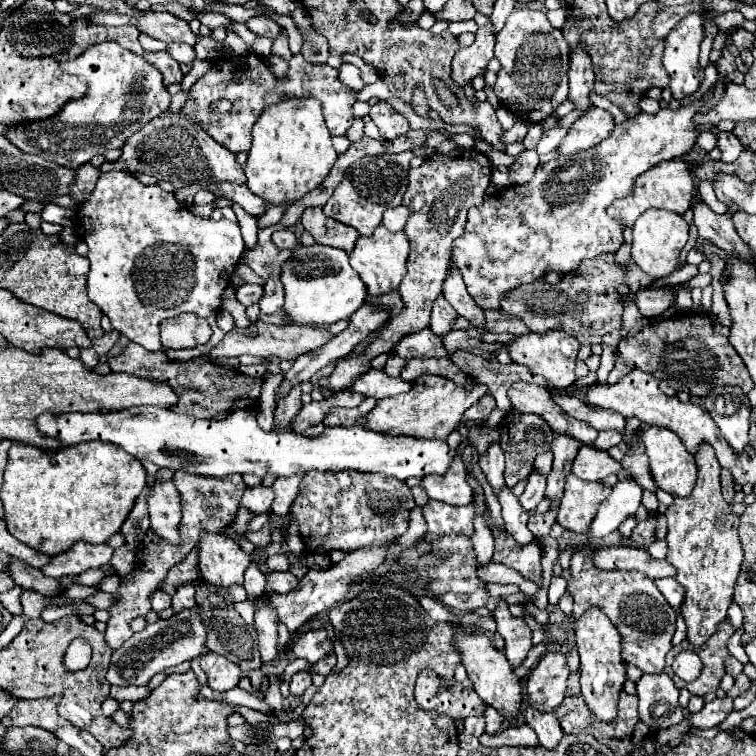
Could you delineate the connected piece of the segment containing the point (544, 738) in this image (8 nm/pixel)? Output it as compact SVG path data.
M528 706L524 716L526 716L526 724L538 734L538 740L544 748L550 750L550 748L558 746L558 742L564 736L564 730L560 728L560 724L552 712L544 714L544 712L536 712L532 706Z

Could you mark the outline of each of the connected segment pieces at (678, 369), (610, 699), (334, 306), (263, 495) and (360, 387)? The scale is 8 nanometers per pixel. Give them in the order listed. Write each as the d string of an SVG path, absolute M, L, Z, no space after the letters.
M704 312L680 314L658 324L648 324L638 334L620 340L616 366L608 376L608 384L616 384L630 370L638 368L652 374L656 380L666 380L674 390L682 390L690 396L704 396L708 392L708 384L734 384L744 392L750 392L754 384L742 364L742 358L728 342L728 334L730 330L726 326L710 316L704 316Z
M590 608L576 620L576 648L580 654L580 690L590 712L602 720L612 722L618 714L618 698L626 682L626 668L620 656L620 636L614 624L600 608Z
M298 244L292 250L292 256L280 266L280 282L284 284L286 296L284 314L292 324L298 326L322 328L338 320L346 320L366 302L368 296L366 284L348 262L348 254L324 244Z
M256 486L256 488L246 488L240 504L246 506L248 510L256 514L264 514L270 510L270 504L274 500L274 492L268 486Z
M370 368L364 376L360 376L352 384L352 390L360 392L364 396L372 396L372 398L380 400L380 398L388 398L388 396L408 392L412 386L414 386L414 382L406 382L402 378L392 378L392 376L384 374L382 370Z

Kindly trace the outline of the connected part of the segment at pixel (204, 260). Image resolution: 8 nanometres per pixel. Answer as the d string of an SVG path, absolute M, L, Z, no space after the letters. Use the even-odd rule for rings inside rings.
M104 172L100 178L98 178L98 184L96 184L96 190L92 192L92 196L80 206L78 210L78 224L82 228L82 236L84 236L84 242L88 244L90 248L90 254L88 254L88 260L90 260L90 272L88 272L88 296L90 300L110 318L114 330L118 330L122 336L126 336L130 342L134 344L140 344L144 346L146 350L158 350L158 324L164 320L164 318L174 318L182 312L194 312L198 316L204 316L210 326L212 326L212 332L214 336L210 338L208 344L200 345L189 349L168 349L167 357L169 360L175 362L186 362L198 356L204 356L206 352L210 352L222 338L224 338L224 332L218 328L216 324L216 314L220 312L220 306L222 306L222 292L224 288L230 284L230 276L234 274L236 270L236 264L240 262L240 256L242 256L242 236L240 236L240 226L222 218L222 220L210 220L210 218L198 218L194 216L188 208L184 208L180 202L176 202L174 194L172 192L164 192L162 188L158 186L144 186L134 174L128 174L128 172Z

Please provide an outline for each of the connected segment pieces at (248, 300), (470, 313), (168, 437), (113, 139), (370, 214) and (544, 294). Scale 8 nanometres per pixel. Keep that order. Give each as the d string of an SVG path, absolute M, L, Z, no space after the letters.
M244 284L236 290L236 298L244 304L244 306L250 306L250 304L256 304L260 298L264 296L264 288L258 286L258 284Z
M452 264L452 274L446 278L442 292L444 292L444 298L454 306L454 310L462 318L466 318L480 334L486 332L484 310L478 308L474 304L474 300L470 300L470 294L466 292L466 286L464 286L464 280L462 280L462 276L454 264Z
M134 406L118 412L70 412L62 416L40 416L38 428L50 438L62 440L66 446L88 442L88 440L104 440L112 442L120 448L124 448L128 454L132 454L136 460L150 460L158 464L160 468L172 468L172 470L184 470L198 476L214 476L224 478L230 474L256 474L264 478L268 472L276 476L290 476L296 472L310 472L310 470L356 470L356 472L380 472L386 476L396 476L400 480L412 478L412 476L428 476L428 474L442 474L446 468L450 468L456 450L450 450L446 440L420 440L420 438L408 438L408 436L382 436L376 432L368 432L362 426L350 426L350 428L326 428L316 438L306 438L298 432L264 432L258 422L254 410L236 410L230 418L222 422L214 420L198 420L186 414L178 414L168 408L156 408L156 406Z
M100 42L82 52L66 66L68 74L84 76L88 82L86 94L78 102L68 102L62 110L46 120L8 126L4 136L26 154L46 156L58 166L78 168L90 162L92 156L104 154L138 132L144 124L160 116L170 106L170 94L162 84L162 74L142 56L122 48L118 42Z
M412 152L386 154L386 156L370 156L370 160L354 162L346 172L340 186L334 190L334 196L326 202L324 214L344 222L358 232L374 232L376 226L382 224L382 214L388 208L396 208L408 186L408 170Z
M608 252L594 260L586 260L586 266L566 274L560 284L534 282L516 288L502 298L502 312L522 318L532 332L562 330L568 336L574 336L580 344L594 346L600 344L604 334L622 326L624 306L620 302L618 286L624 284L624 274L626 266L616 262L614 252Z

